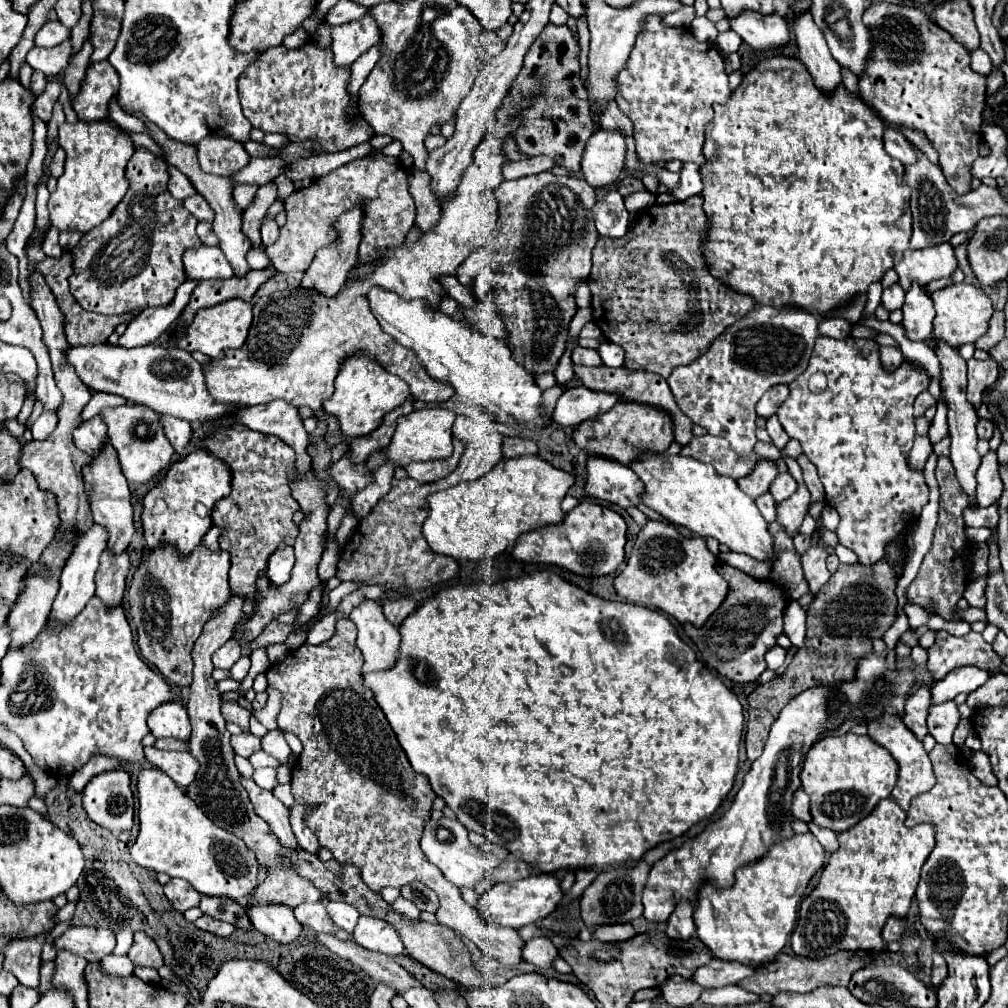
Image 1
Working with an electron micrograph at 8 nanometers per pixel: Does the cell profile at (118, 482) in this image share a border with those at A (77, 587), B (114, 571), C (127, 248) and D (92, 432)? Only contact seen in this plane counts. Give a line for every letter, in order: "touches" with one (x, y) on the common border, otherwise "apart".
A: touches (107, 534)
B: touches (114, 554)
C: apart
D: touches (101, 446)

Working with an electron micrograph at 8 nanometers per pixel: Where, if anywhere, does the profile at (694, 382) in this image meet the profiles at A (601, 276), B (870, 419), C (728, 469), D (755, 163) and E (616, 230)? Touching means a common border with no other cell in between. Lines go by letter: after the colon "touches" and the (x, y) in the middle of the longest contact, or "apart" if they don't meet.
A: touches (710, 344)
B: touches (807, 363)
C: touches (730, 445)
D: touches (790, 305)
E: apart

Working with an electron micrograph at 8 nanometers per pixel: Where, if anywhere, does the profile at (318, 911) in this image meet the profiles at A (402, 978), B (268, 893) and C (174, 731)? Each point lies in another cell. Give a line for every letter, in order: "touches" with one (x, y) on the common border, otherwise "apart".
A: touches (335, 934)
B: touches (306, 902)
C: apart

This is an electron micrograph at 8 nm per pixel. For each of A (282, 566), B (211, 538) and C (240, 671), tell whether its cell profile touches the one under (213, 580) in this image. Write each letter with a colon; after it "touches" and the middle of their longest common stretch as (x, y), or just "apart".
A: apart
B: touches (208, 547)
C: apart

